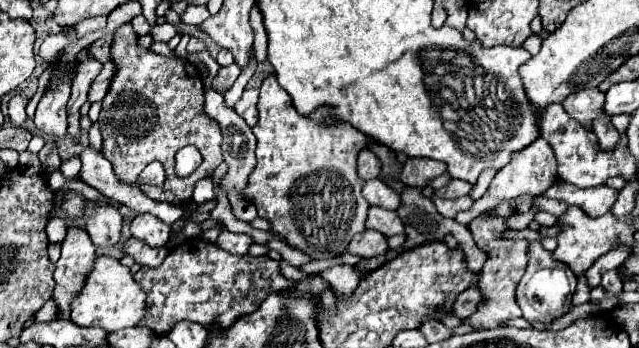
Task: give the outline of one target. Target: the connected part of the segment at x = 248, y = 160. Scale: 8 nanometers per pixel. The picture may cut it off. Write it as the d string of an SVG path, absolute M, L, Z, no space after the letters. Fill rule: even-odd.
M205 89L205 111L209 117L213 117L219 125L221 125L221 135L223 135L223 143L221 143L221 149L223 149L223 159L227 163L227 173L225 177L221 179L219 187L229 193L229 191L237 191L241 197L243 197L243 191L247 187L247 179L251 175L251 171L255 169L255 135L251 131L251 127L247 127L247 123L243 123L243 119L233 111L229 109L225 103L223 103L223 97L213 91L213 89Z

